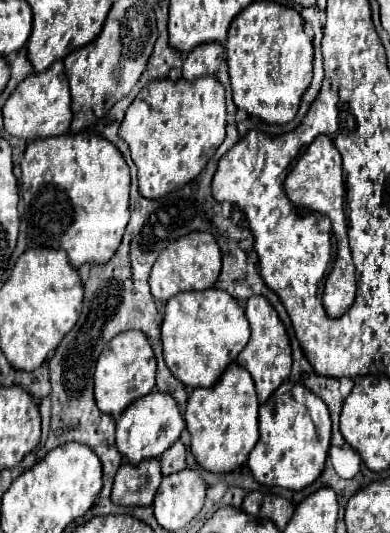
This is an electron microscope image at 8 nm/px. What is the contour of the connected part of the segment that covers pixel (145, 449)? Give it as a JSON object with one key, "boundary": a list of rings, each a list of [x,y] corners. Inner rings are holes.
{"boundary":[[[153,391],[151,395],[131,403],[131,407],[127,407],[127,411],[123,411],[121,419],[117,421],[117,429],[115,429],[115,443],[117,443],[119,453],[129,463],[137,465],[145,459],[161,457],[161,453],[167,451],[179,439],[183,429],[185,429],[185,419],[183,419],[175,399],[169,393]]]}

